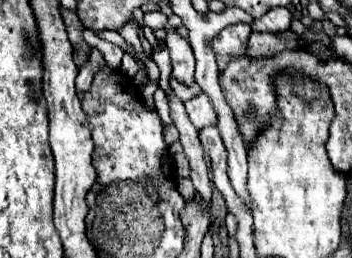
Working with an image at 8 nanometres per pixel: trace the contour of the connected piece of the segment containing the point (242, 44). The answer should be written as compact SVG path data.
M229 25L227 29L223 29L223 33L219 33L219 37L215 37L213 53L217 57L219 73L223 73L229 61L247 55L249 33L251 33L249 25Z

